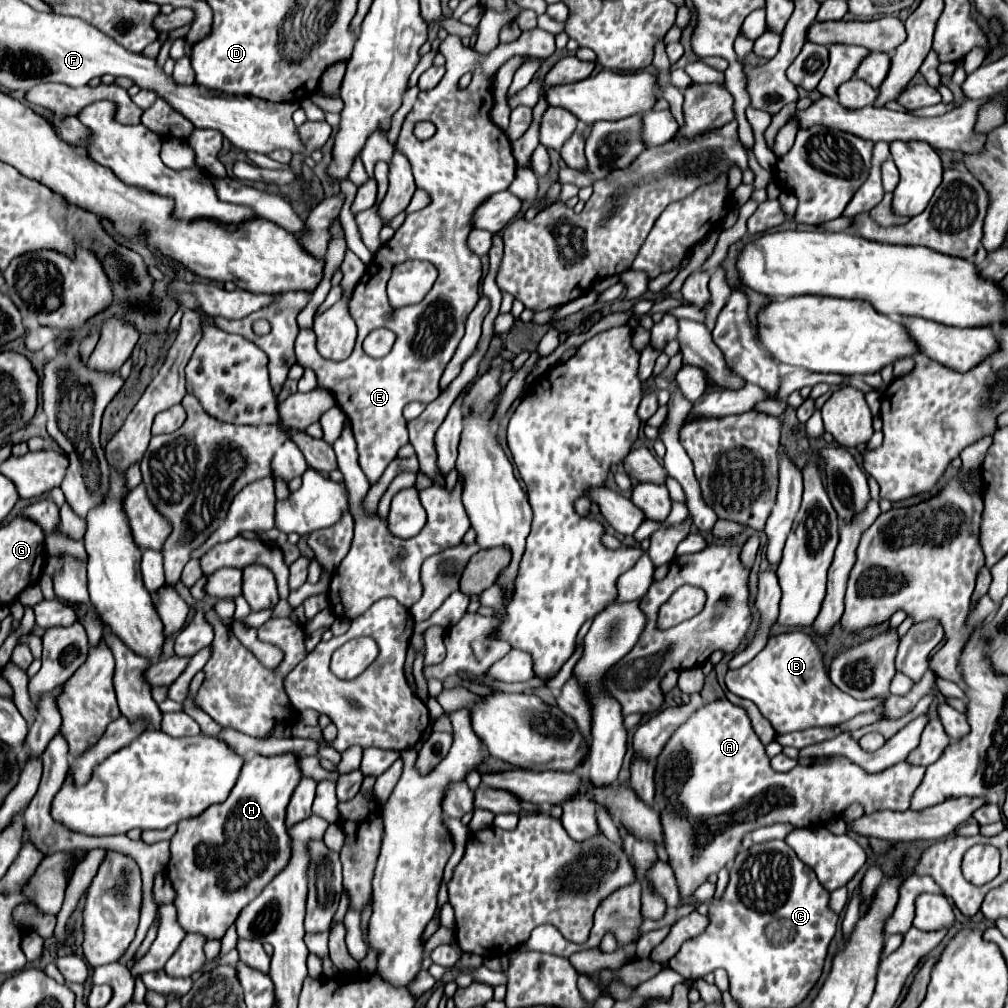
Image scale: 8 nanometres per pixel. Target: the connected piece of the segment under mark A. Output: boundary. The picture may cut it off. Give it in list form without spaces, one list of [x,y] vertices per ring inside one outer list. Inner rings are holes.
[[[717,699],[713,703],[707,703],[697,713],[689,717],[687,723],[683,723],[673,737],[667,741],[661,755],[655,759],[655,803],[661,811],[661,823],[665,831],[665,849],[671,857],[671,867],[675,871],[675,877],[679,881],[681,895],[691,895],[701,883],[705,883],[707,875],[717,873],[721,867],[727,865],[727,861],[735,859],[739,853],[739,845],[743,837],[759,827],[775,825],[775,823],[787,823],[795,829],[825,825],[833,821],[835,817],[843,815],[845,809],[853,803],[859,803],[865,813],[875,811],[907,811],[909,801],[913,799],[913,791],[921,785],[921,779],[925,777],[925,767],[913,767],[909,763],[897,763],[881,773],[865,773],[861,767],[851,763],[845,757],[831,757],[829,761],[813,763],[813,765],[795,765],[789,773],[779,773],[769,765],[769,757],[765,755],[765,747],[755,735],[751,721],[747,713],[733,705],[729,699]],[[677,761],[683,761],[687,765],[687,777],[679,787],[677,793]]]

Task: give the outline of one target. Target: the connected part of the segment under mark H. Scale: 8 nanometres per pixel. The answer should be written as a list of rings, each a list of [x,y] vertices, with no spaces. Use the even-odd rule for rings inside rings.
[[[253,755],[245,761],[241,777],[225,803],[205,809],[197,819],[179,823],[171,839],[171,859],[165,875],[175,889],[173,905],[185,933],[201,933],[207,941],[219,941],[235,923],[239,911],[285,869],[291,855],[285,807],[299,779],[297,755]]]

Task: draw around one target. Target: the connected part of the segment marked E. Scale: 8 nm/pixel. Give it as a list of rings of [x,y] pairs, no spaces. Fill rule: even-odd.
[[[537,27],[523,31],[513,43],[497,45],[493,51],[481,55],[475,49],[465,47],[461,37],[447,35],[439,49],[447,59],[447,73],[437,87],[419,93],[397,139],[397,149],[407,155],[413,167],[415,185],[427,191],[431,201],[427,207],[407,213],[403,225],[387,243],[381,245],[377,255],[373,255],[367,273],[357,283],[349,303],[351,317],[359,329],[351,357],[341,363],[321,361],[325,365],[319,365],[313,330],[301,329],[295,341],[297,363],[311,367],[317,373],[317,383],[335,395],[337,405],[351,419],[359,465],[371,483],[383,475],[385,467],[397,457],[399,447],[409,441],[403,407],[409,401],[433,401],[439,397],[441,371],[445,371],[445,363],[453,357],[453,351],[465,331],[465,319],[479,299],[481,259],[469,251],[467,235],[473,229],[473,215],[477,207],[489,199],[489,195],[505,191],[511,185],[517,165],[509,137],[491,121],[491,109],[495,103],[495,71],[501,63],[515,55],[553,55],[555,37]],[[465,73],[473,73],[473,81],[465,91],[459,91],[457,83]],[[417,121],[431,121],[437,127],[437,133],[427,141],[419,141],[413,133]],[[419,257],[433,263],[439,277],[421,303],[395,311],[389,307],[386,292],[389,273],[395,265]],[[379,327],[391,329],[397,339],[387,357],[371,359],[361,349],[361,343]]]

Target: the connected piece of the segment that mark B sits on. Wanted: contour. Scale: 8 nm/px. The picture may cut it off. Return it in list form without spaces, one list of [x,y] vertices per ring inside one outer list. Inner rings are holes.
[[[787,631],[769,637],[765,649],[741,669],[731,669],[725,677],[731,693],[753,701],[773,729],[781,733],[803,731],[809,727],[835,727],[859,713],[869,713],[885,703],[881,699],[853,699],[829,679],[825,655],[807,631]]]

